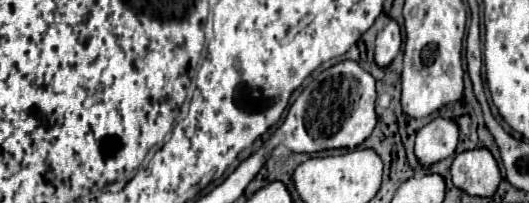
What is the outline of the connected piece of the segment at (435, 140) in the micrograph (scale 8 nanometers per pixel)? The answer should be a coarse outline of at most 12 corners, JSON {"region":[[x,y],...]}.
{"region":[[434,118],[416,136],[422,166],[454,154],[460,128]]}

